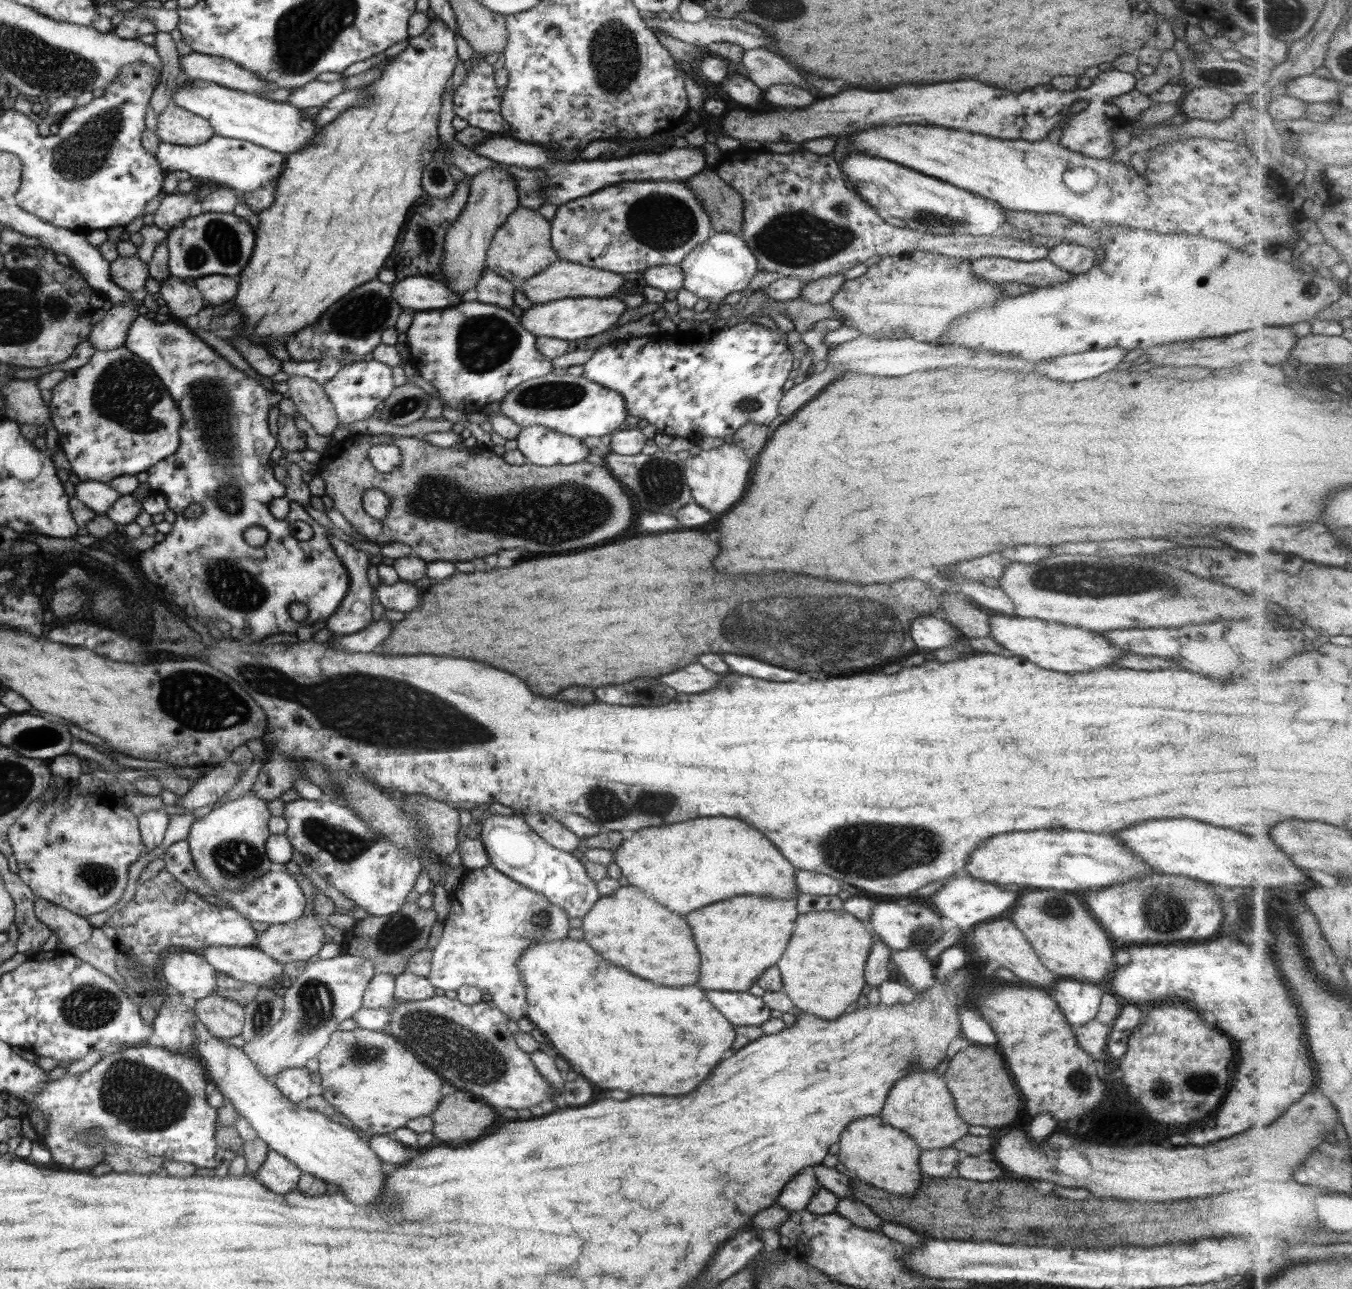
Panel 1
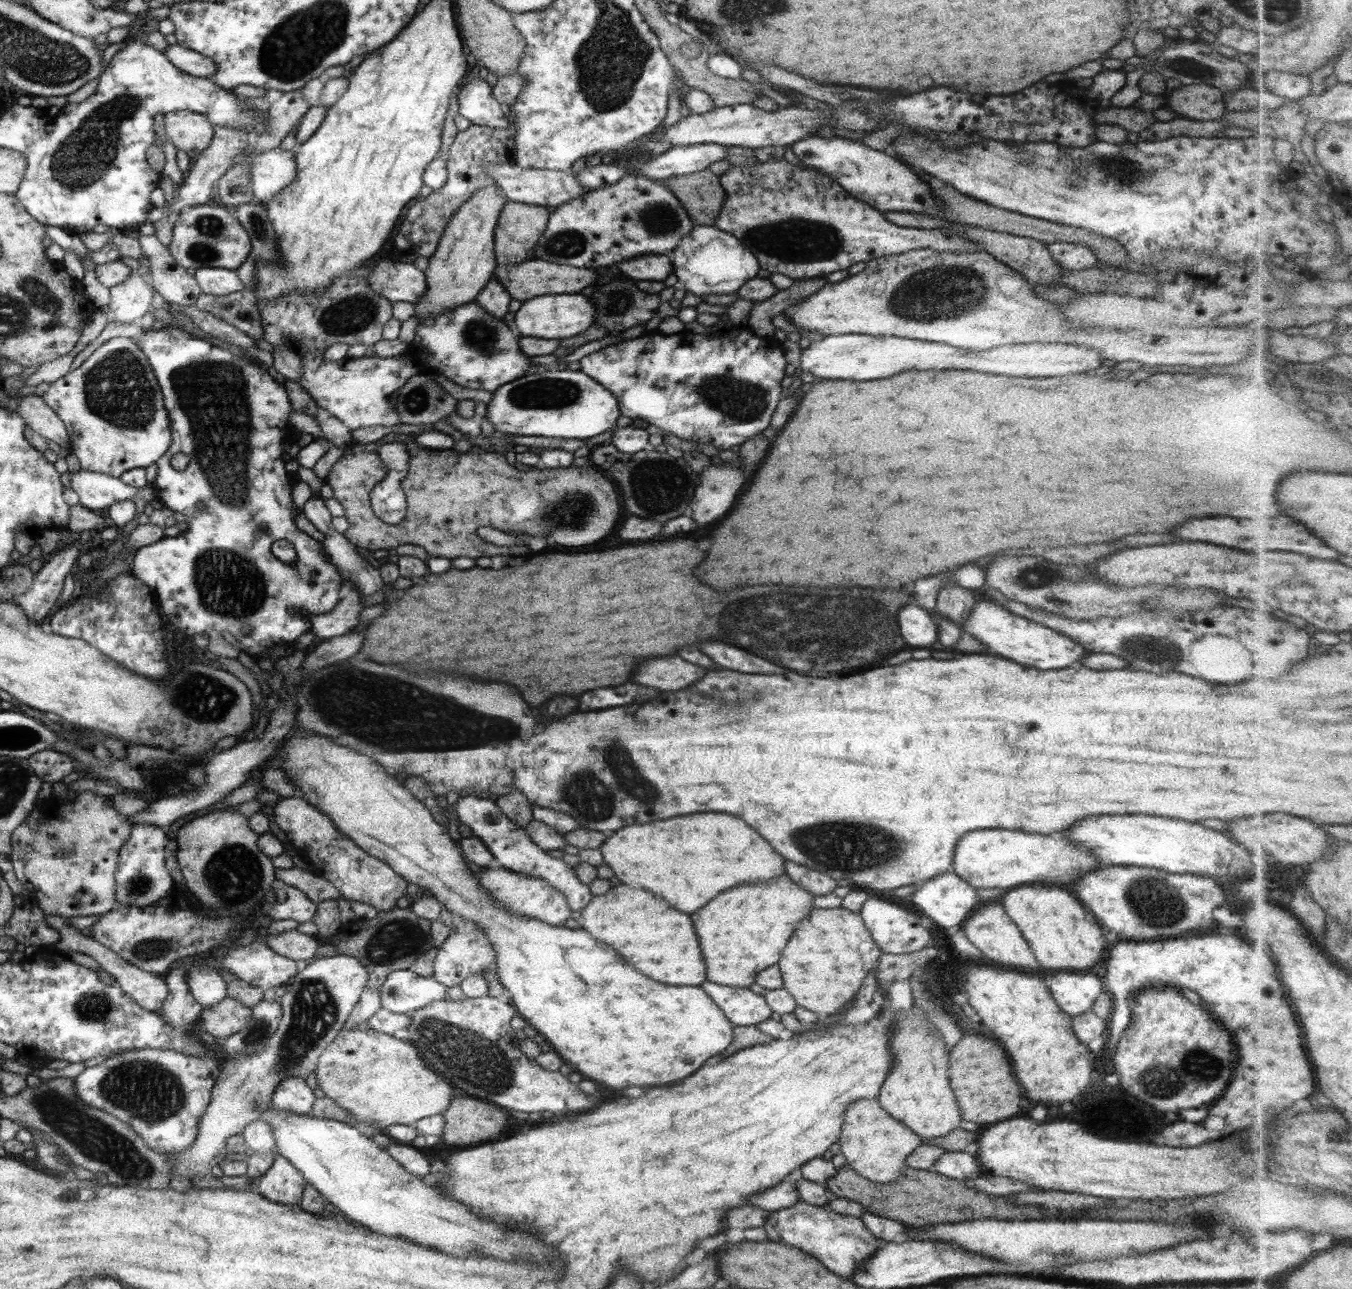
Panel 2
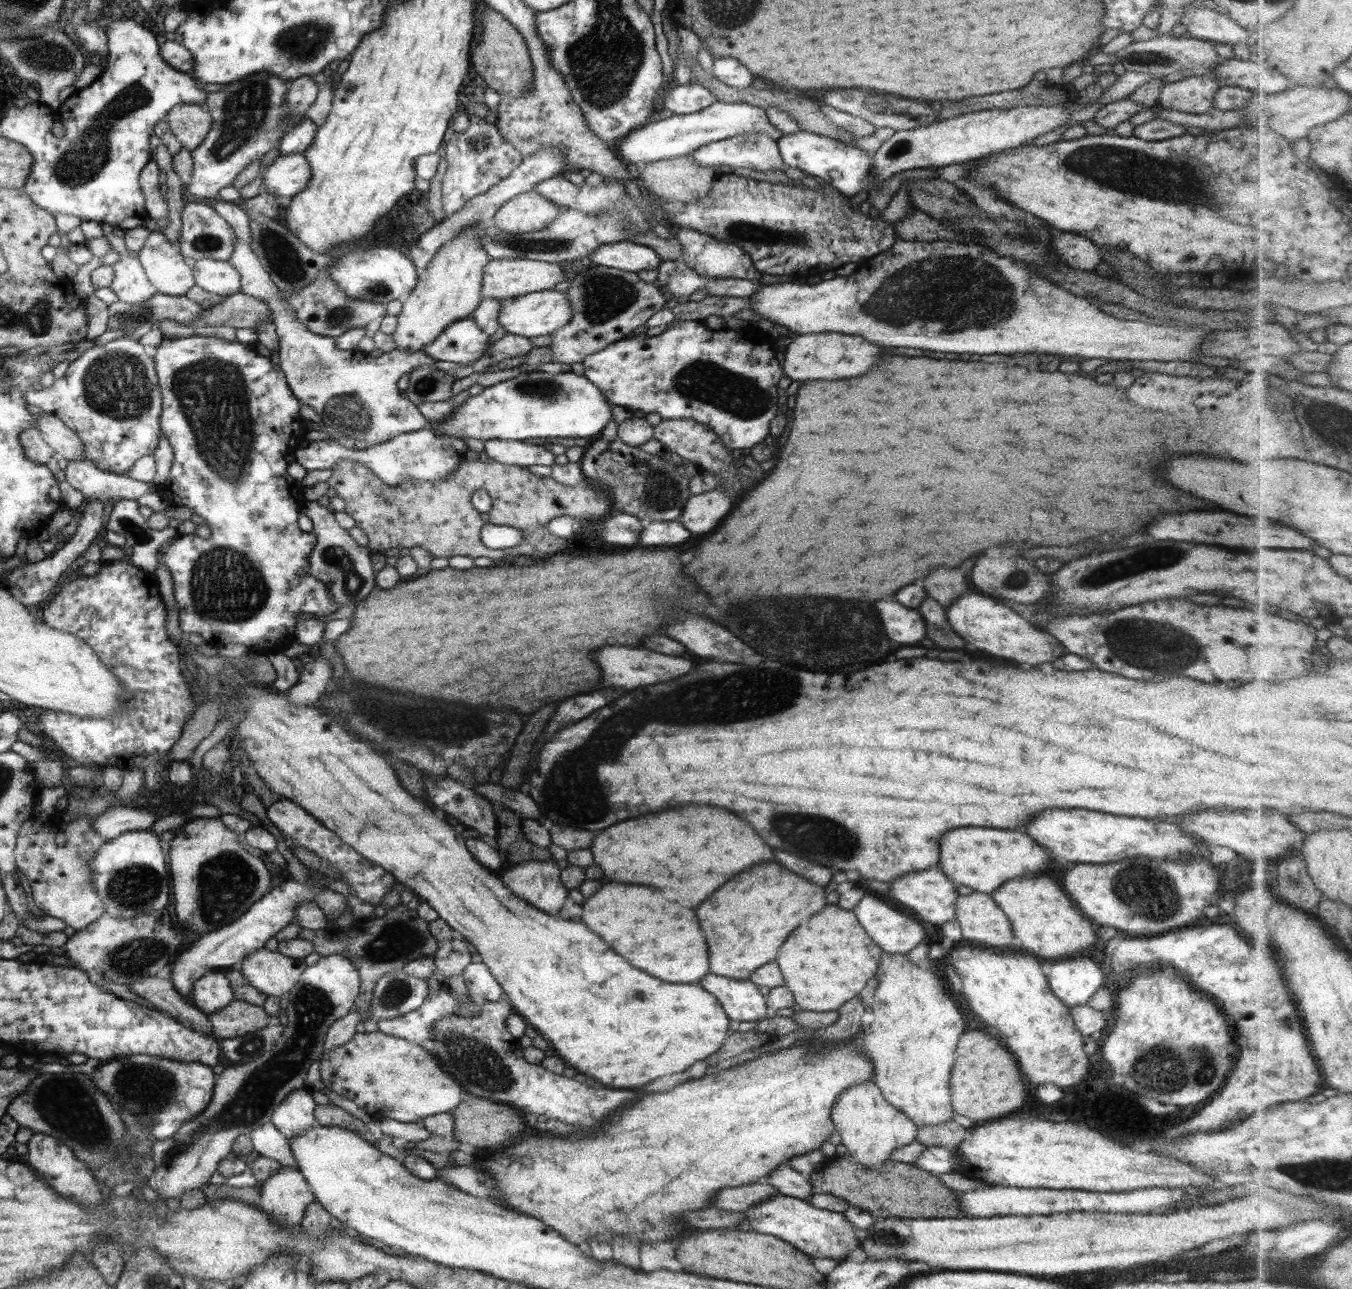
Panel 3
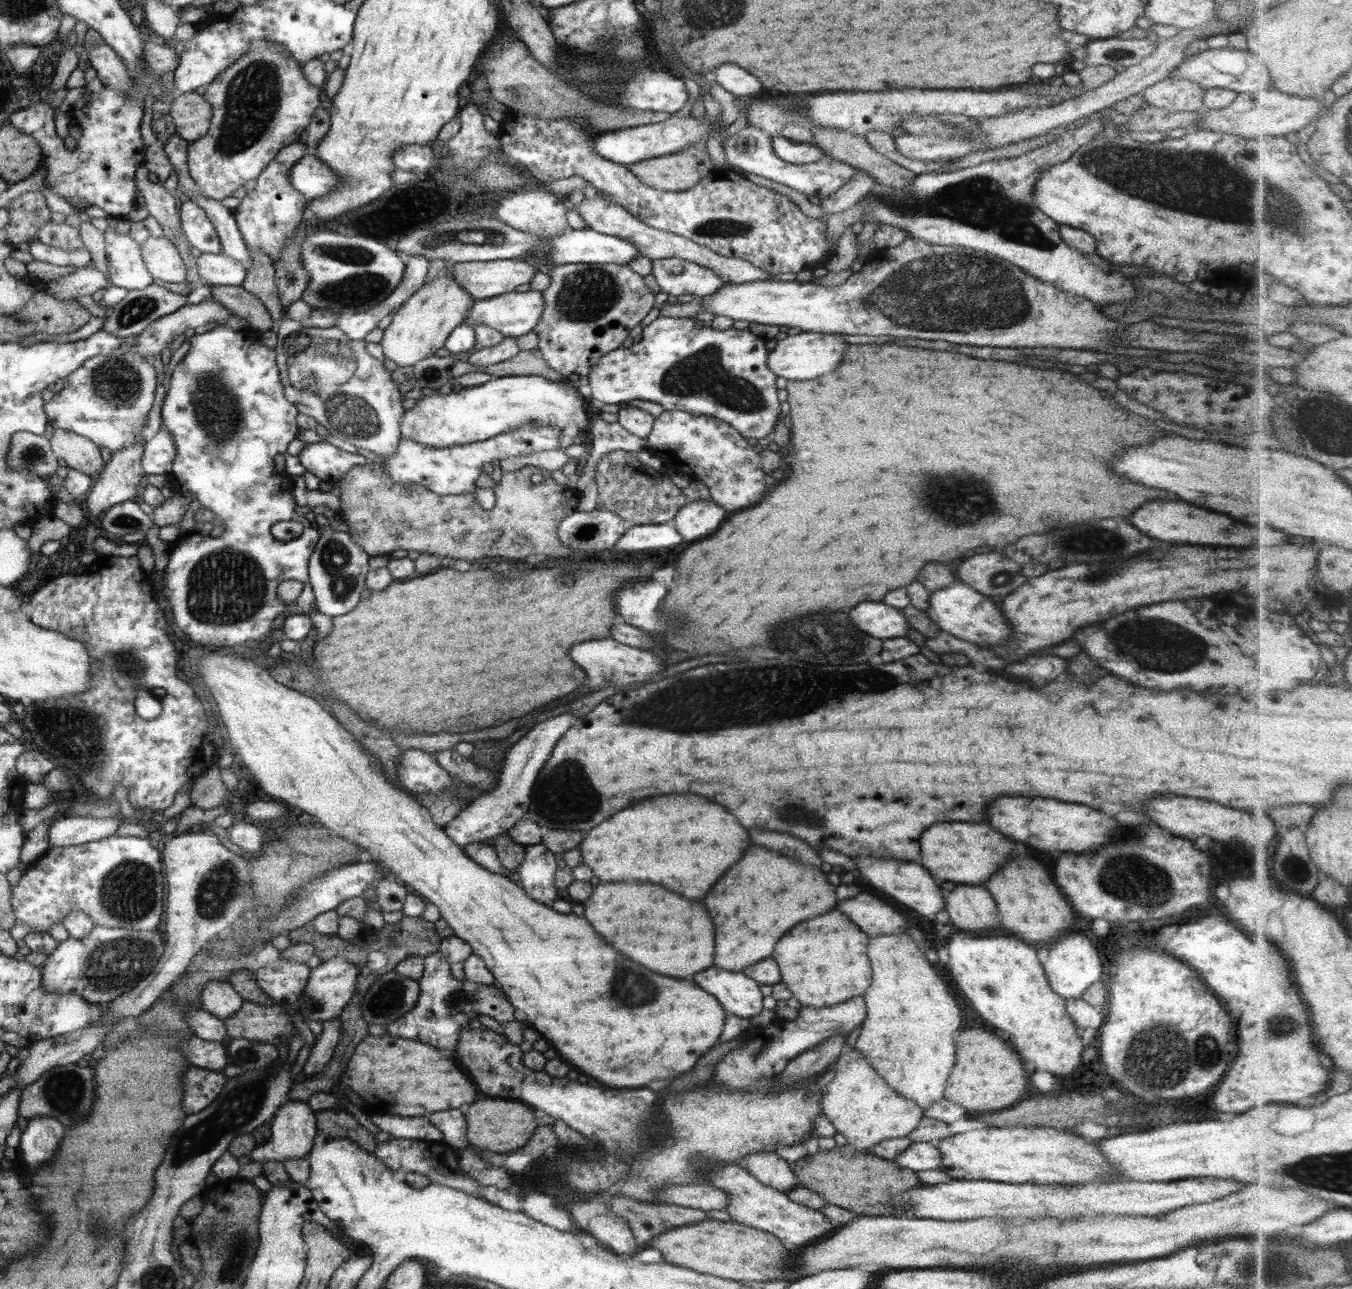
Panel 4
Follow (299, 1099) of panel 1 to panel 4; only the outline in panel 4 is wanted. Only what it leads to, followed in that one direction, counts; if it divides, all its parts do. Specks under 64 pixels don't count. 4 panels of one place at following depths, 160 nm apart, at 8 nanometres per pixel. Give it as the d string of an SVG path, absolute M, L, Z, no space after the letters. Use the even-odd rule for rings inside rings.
M287 1100L276 1111L271 1123L270 1140L251 1152L252 1162L306 1158L314 1146L316 1123L314 1112L303 1101Z

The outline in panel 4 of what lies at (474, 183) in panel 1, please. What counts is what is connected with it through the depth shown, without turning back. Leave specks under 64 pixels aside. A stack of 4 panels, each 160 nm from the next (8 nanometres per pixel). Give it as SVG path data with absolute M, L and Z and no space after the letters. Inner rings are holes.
M444 269L444 275L417 290L397 311L390 315L391 323L383 331L380 346L388 360L398 367L414 367L444 347L450 333L465 322L468 311L475 301L457 282L455 276Z

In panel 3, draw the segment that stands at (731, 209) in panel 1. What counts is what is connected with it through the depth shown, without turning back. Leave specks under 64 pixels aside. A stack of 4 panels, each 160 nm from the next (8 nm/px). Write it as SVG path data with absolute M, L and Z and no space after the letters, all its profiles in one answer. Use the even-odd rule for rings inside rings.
M689 156L654 161L642 166L646 170L642 170L638 174L638 180L645 192L669 201L680 201L681 203L689 203L704 198L711 191L712 181L716 174L714 167L702 166Z

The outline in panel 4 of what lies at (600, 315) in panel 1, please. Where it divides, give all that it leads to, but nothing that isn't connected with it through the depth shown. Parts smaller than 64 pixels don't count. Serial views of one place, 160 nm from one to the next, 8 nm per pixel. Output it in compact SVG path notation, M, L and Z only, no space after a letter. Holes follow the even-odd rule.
M542 291L507 292L484 300L475 300L465 323L472 327L485 324L505 337L519 337L532 332L544 308Z

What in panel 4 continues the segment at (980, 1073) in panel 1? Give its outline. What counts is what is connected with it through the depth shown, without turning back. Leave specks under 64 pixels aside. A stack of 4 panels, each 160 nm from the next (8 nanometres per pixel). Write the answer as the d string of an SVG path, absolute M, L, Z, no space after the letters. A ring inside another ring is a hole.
M970 1028L958 1036L956 1066L952 1068L947 1082L944 1097L964 1106L968 1115L979 1115L1008 1109L1008 1106L1018 1102L1028 1088L1028 1074L1024 1072L1020 1056L1008 1042L988 1030Z

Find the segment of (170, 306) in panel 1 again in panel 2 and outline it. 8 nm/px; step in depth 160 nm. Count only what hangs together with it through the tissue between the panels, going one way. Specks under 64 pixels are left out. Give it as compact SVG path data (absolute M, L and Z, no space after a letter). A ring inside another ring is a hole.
M140 235L138 238L143 255L150 262L148 278L153 288L161 294L167 302L173 302L185 307L190 307L197 303L202 292L198 281L186 271L183 265L172 256L169 245L165 245L163 241L156 235Z

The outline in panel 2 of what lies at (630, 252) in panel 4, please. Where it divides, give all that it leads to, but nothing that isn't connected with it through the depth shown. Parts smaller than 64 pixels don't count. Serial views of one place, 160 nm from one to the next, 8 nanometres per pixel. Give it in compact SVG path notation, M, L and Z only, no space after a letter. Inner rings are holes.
M661 254L637 256L616 263L618 270L630 279L662 281L674 270L672 261Z

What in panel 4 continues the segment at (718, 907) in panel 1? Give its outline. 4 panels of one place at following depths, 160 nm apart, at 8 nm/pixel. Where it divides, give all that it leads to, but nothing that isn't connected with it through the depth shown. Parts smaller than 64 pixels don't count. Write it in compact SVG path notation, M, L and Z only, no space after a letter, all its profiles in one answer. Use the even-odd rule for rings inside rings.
M752 846L748 854L716 882L718 888L714 886L704 898L716 926L716 966L743 972L754 962L768 958L776 942L792 926L810 916L830 912L836 906L837 895L827 875L815 866L796 862L774 850Z

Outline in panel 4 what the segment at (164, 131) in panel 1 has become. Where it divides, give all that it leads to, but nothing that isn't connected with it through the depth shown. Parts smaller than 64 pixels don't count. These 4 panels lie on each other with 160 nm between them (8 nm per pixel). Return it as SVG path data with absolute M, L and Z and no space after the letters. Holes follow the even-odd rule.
M181 93L169 108L168 118L176 125L175 132L189 144L202 139L211 128L214 109L201 94Z

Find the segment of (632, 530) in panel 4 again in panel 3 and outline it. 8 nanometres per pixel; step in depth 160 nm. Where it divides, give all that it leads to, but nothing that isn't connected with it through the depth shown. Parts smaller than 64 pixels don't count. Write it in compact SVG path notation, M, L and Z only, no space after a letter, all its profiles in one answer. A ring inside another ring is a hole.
M656 521L644 524L640 532L640 542L642 546L666 546L666 544L680 544L690 538L691 532L676 521Z

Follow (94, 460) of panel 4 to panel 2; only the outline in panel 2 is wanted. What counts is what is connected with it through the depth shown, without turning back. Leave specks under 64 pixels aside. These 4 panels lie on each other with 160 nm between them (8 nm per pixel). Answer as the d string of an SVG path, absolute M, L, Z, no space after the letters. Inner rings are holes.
M34 393L19 398L16 412L27 422L28 427L48 439L56 449L62 447L70 450L71 437L67 425L42 396Z

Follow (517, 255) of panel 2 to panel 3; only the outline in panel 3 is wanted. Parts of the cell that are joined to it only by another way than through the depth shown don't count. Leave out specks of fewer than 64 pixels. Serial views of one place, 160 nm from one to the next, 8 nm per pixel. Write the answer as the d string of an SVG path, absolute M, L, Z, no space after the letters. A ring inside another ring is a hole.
M528 191L503 204L493 221L503 231L527 233L546 228L560 213L556 203L536 191Z

